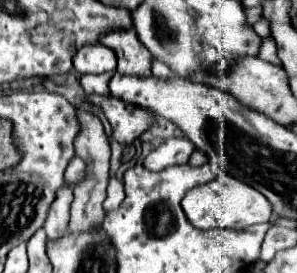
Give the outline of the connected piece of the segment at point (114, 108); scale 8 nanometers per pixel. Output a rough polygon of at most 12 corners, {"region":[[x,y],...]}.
{"region":[[88,96],[100,104],[112,140],[130,144],[152,122],[150,114],[116,98]]}

